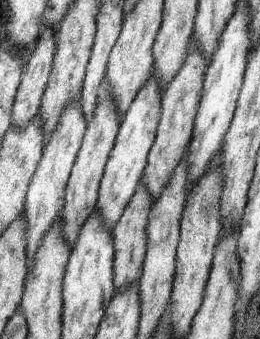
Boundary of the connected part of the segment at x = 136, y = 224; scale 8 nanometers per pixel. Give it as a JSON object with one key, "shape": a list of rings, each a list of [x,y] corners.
{"shape":[[[138,184],[115,226],[110,230],[113,247],[112,283],[114,294],[127,290],[128,287],[137,283],[141,276],[142,260],[146,251],[146,222],[151,204],[153,204],[153,200],[145,192],[143,185]]]}

